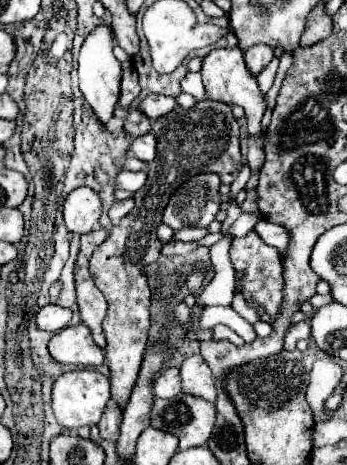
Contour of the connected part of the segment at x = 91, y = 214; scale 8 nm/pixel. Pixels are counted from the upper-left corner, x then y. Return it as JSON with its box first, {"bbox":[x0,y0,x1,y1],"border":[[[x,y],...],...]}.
{"bbox":[64,186,102,234],"border":[[[88,186],[72,190],[64,200],[64,222],[66,228],[74,234],[88,234],[96,230],[100,214],[102,202],[98,194]]]}

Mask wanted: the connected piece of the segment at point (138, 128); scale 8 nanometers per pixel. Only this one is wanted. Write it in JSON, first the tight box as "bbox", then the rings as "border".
{"bbox":[124,110,152,138],"border":[[[134,110],[130,114],[124,114],[124,128],[132,138],[138,138],[138,136],[144,136],[146,132],[150,132],[152,124],[150,124],[148,116],[144,116],[144,112]]]}

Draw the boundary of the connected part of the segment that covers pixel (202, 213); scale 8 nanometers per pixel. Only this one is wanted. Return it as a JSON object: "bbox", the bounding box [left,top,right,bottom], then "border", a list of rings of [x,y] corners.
{"bbox":[162,174,220,230],"border":[[[196,174],[184,186],[180,186],[162,216],[162,222],[174,230],[184,226],[208,228],[208,224],[220,212],[220,186],[218,174]]]}

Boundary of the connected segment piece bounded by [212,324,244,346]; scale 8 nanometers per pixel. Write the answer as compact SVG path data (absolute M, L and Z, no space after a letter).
M218 324L212 328L212 331L215 340L228 340L237 346L244 344L244 340L225 325Z

